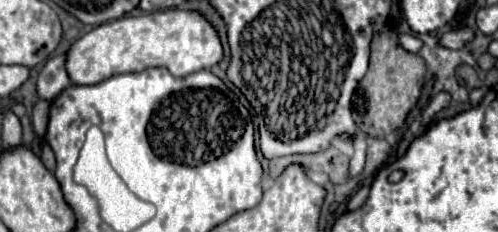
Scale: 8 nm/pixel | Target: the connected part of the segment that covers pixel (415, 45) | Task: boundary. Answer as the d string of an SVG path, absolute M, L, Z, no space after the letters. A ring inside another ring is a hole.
M402 34L399 41L405 50L412 53L418 53L423 46L423 42L413 34Z

